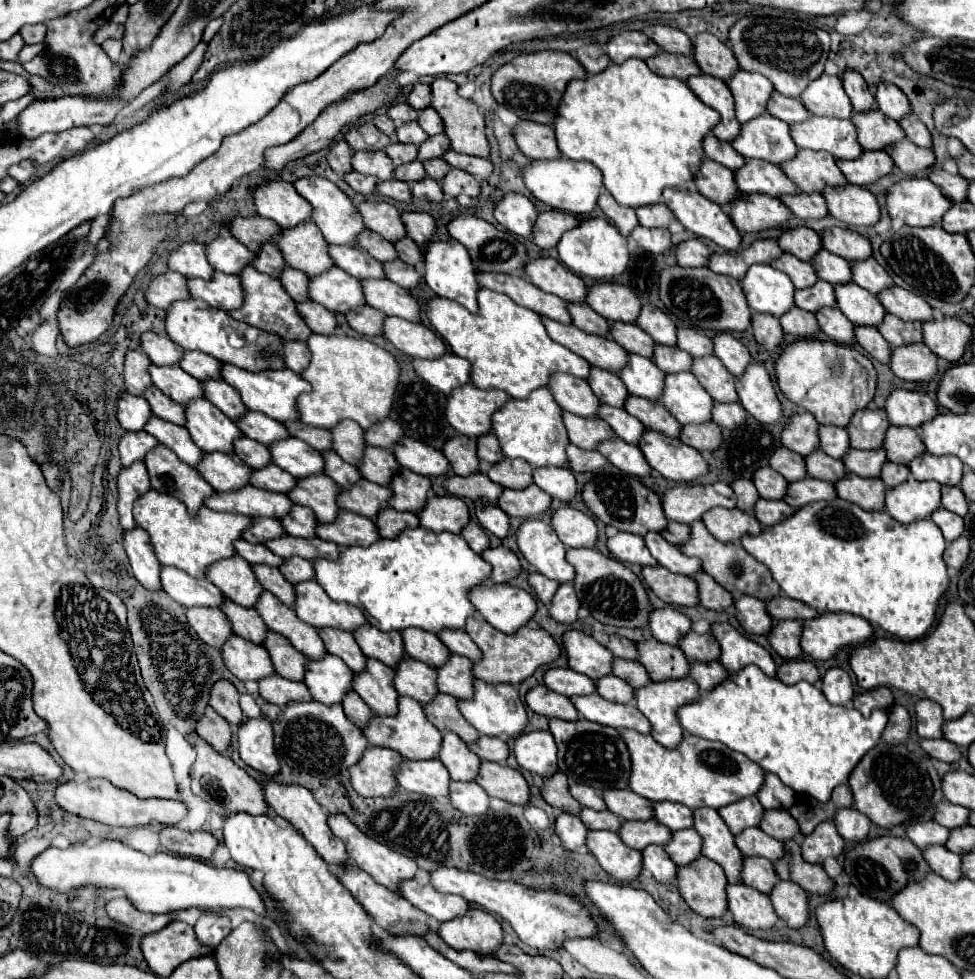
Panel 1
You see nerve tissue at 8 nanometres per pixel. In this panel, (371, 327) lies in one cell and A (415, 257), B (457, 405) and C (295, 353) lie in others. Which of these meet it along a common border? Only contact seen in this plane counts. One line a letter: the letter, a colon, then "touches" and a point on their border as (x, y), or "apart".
A: apart
B: apart
C: apart

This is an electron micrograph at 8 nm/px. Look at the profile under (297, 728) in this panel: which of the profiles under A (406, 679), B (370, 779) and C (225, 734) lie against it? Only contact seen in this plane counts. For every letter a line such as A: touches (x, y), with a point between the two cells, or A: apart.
A: apart
B: touches (360, 758)
C: apart

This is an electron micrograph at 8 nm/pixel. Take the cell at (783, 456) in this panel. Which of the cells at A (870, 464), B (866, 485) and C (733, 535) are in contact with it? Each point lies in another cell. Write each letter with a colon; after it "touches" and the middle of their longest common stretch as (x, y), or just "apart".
A: apart
B: apart
C: apart

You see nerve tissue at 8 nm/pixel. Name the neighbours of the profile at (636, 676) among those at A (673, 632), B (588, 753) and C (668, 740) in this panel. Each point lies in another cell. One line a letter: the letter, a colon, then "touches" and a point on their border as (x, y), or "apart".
A: apart
B: apart
C: touches (643, 685)

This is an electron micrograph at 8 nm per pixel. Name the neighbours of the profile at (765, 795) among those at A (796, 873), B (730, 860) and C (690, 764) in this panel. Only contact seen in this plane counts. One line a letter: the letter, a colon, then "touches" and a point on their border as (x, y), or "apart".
A: apart
B: apart
C: touches (763, 784)

